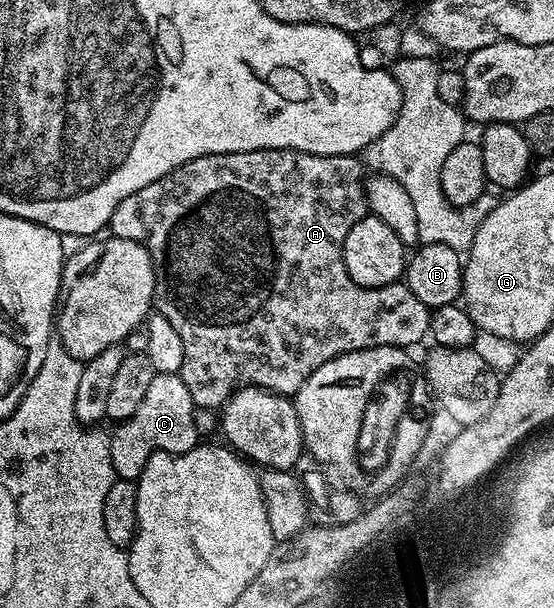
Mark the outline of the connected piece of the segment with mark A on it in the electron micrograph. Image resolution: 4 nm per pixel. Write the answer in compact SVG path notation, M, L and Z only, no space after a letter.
M258 149L257 151L245 151L244 153L214 153L213 155L198 157L181 167L177 167L173 171L169 171L161 179L149 183L149 187L141 187L141 191L133 191L133 195L129 195L129 199L121 199L121 203L117 203L117 211L113 211L113 215L111 216L110 232L121 239L129 239L130 241L141 243L149 251L151 262L155 264L155 300L153 305L161 316L169 319L169 323L173 323L173 328L176 329L177 335L181 335L181 347L185 347L185 359L181 363L178 375L185 383L185 387L189 387L189 395L193 399L196 410L218 410L237 390L243 389L246 385L255 385L258 389L268 389L271 393L294 395L301 387L301 383L305 383L305 379L309 379L309 375L313 375L313 371L317 371L317 367L321 367L341 355L352 353L358 349L371 349L375 345L386 345L389 341L408 341L411 346L411 337L417 337L423 341L424 339L421 338L419 333L425 337L428 336L428 333L423 329L375 329L375 317L367 317L367 297L355 297L355 289L359 285L353 283L353 279L347 281L347 277L343 277L343 268L345 265L339 265L339 241L345 243L345 235L349 235L351 228L360 219L368 216L369 213L367 208L365 172L363 173L363 165L358 161L359 159L355 155L348 155L346 157L322 157L321 155L313 155L312 153L302 153L296 149Z

